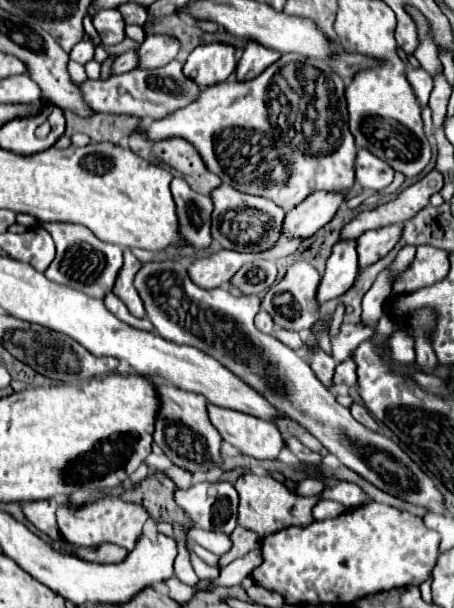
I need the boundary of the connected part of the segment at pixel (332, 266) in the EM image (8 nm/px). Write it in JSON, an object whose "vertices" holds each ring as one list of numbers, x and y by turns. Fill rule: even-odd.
{"vertices":[[340,239,332,255,326,263,324,279,318,287,320,303,330,301,346,293,358,275,358,253,356,253,356,239]]}

